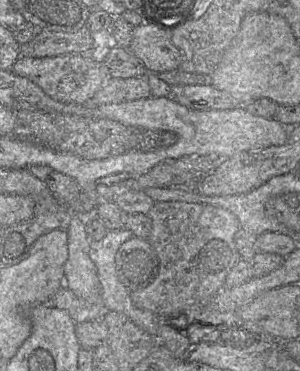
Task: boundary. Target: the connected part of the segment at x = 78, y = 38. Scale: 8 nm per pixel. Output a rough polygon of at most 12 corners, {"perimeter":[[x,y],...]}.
{"perimeter":[[42,30],[21,45],[21,56],[88,54],[92,34]]}

